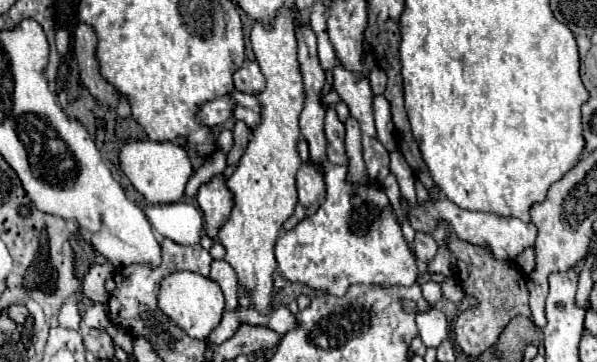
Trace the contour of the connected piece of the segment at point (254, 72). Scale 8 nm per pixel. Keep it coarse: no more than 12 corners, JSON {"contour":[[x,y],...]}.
{"contour":[[245,62],[235,72],[235,88],[257,96],[265,78],[257,62]]}

